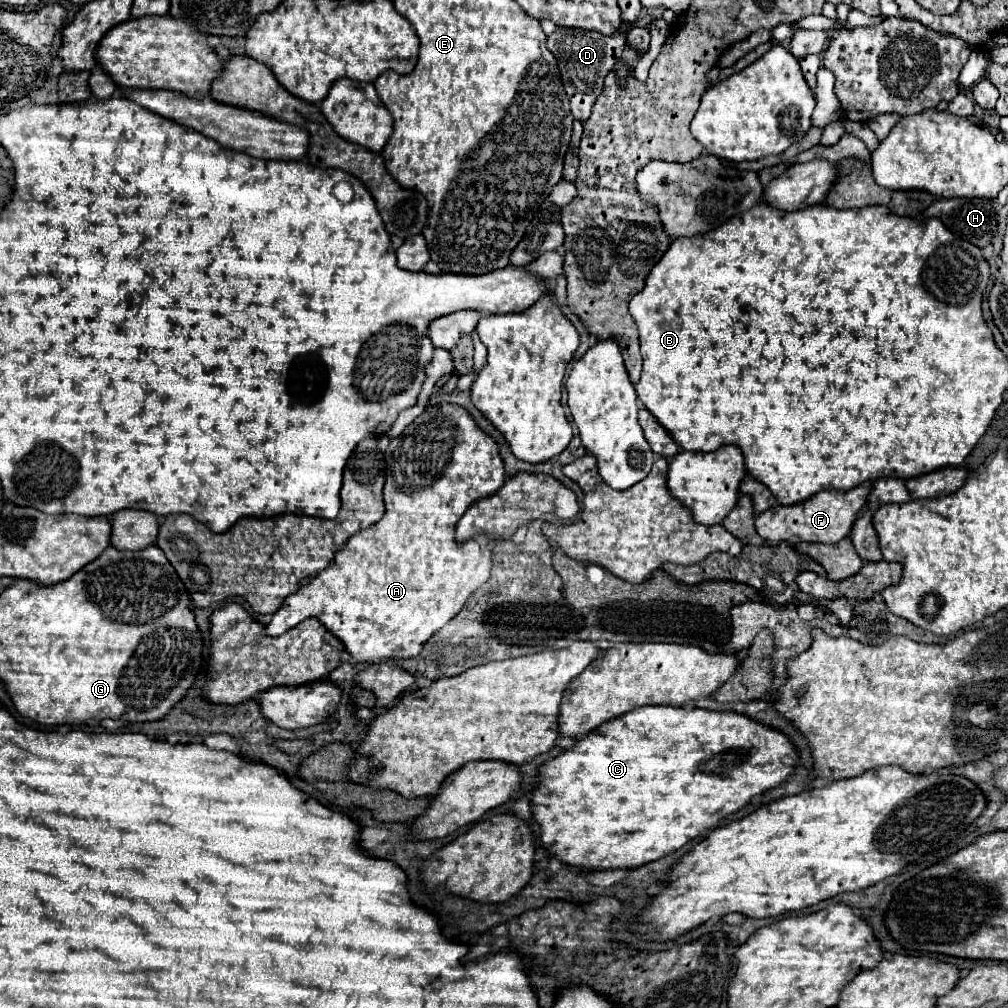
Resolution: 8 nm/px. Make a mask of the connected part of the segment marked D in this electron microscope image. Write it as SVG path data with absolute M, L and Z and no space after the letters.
M556 28L554 34L548 36L548 50L556 56L558 68L562 74L564 90L570 98L570 108L576 120L584 122L590 116L592 104L596 102L598 94L604 88L604 78L612 70L616 56L622 54L622 48L626 44L626 34L618 36L604 36L598 32L588 30L576 30L576 28Z

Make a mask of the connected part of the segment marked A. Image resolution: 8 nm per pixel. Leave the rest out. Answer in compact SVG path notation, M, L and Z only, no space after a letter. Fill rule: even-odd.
M440 404L440 406L428 406L410 426L404 428L404 432L396 438L390 440L390 446L384 454L384 460L386 460L386 484L384 484L384 502L386 502L386 512L382 516L380 522L376 522L374 526L366 528L364 532L356 532L332 558L330 566L324 568L310 584L302 586L298 592L290 594L282 608L272 616L270 624L266 626L266 634L270 636L278 636L278 634L284 634L288 632L290 628L294 628L298 622L310 618L310 616L316 616L334 636L338 636L344 644L346 644L346 650L350 652L350 656L354 658L354 662L380 662L384 658L412 658L412 656L418 656L422 646L428 642L428 638L432 634L436 634L446 622L450 622L464 606L464 602L468 600L468 596L478 590L490 576L490 568L492 568L492 538L488 538L486 534L480 534L472 540L466 540L466 542L458 542L456 540L456 522L460 520L460 516L468 510L470 504L474 504L478 498L484 498L484 496L490 496L494 494L506 480L506 472L504 472L504 460L500 456L500 444L490 436L486 434L478 424L476 420L470 416L470 412L458 404Z

